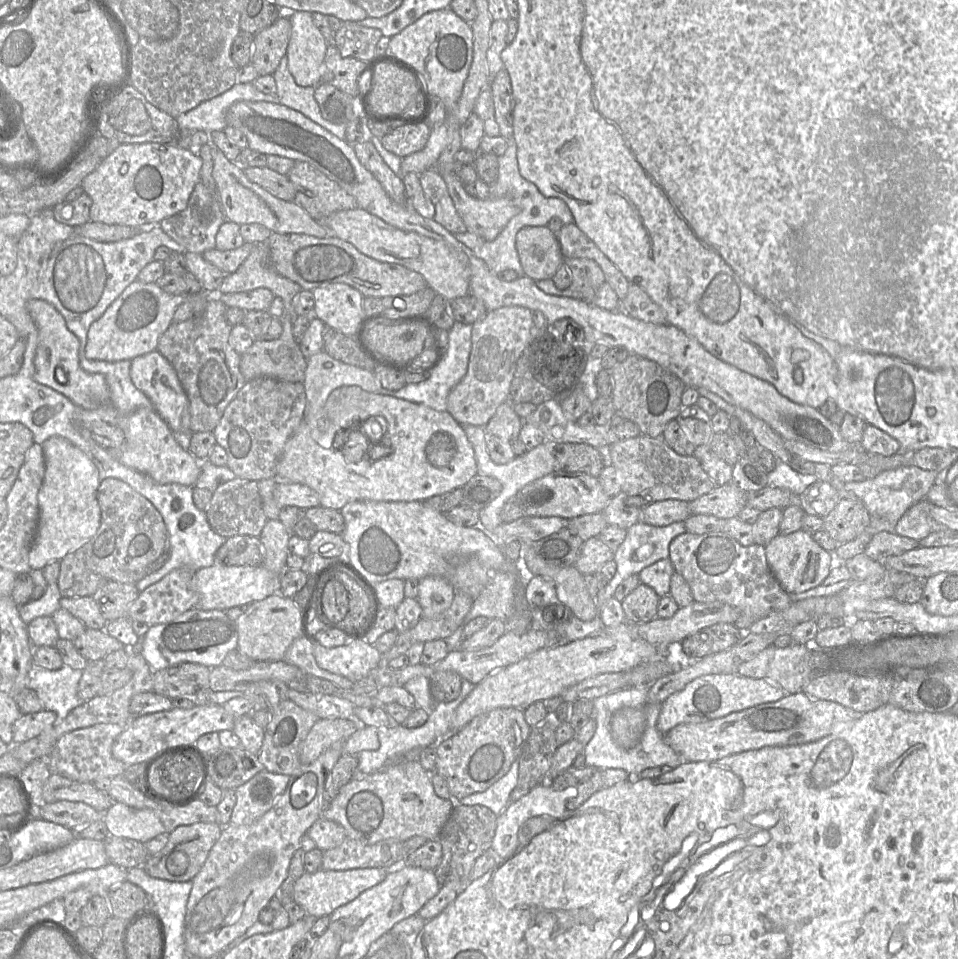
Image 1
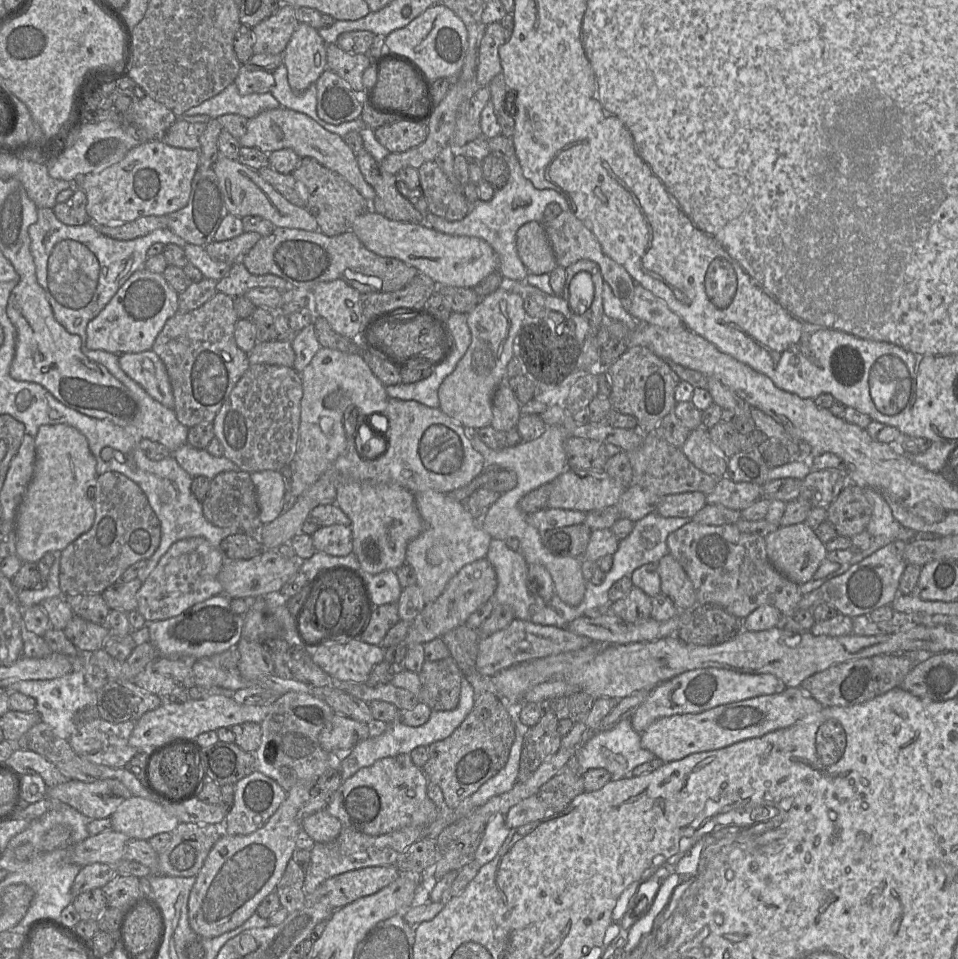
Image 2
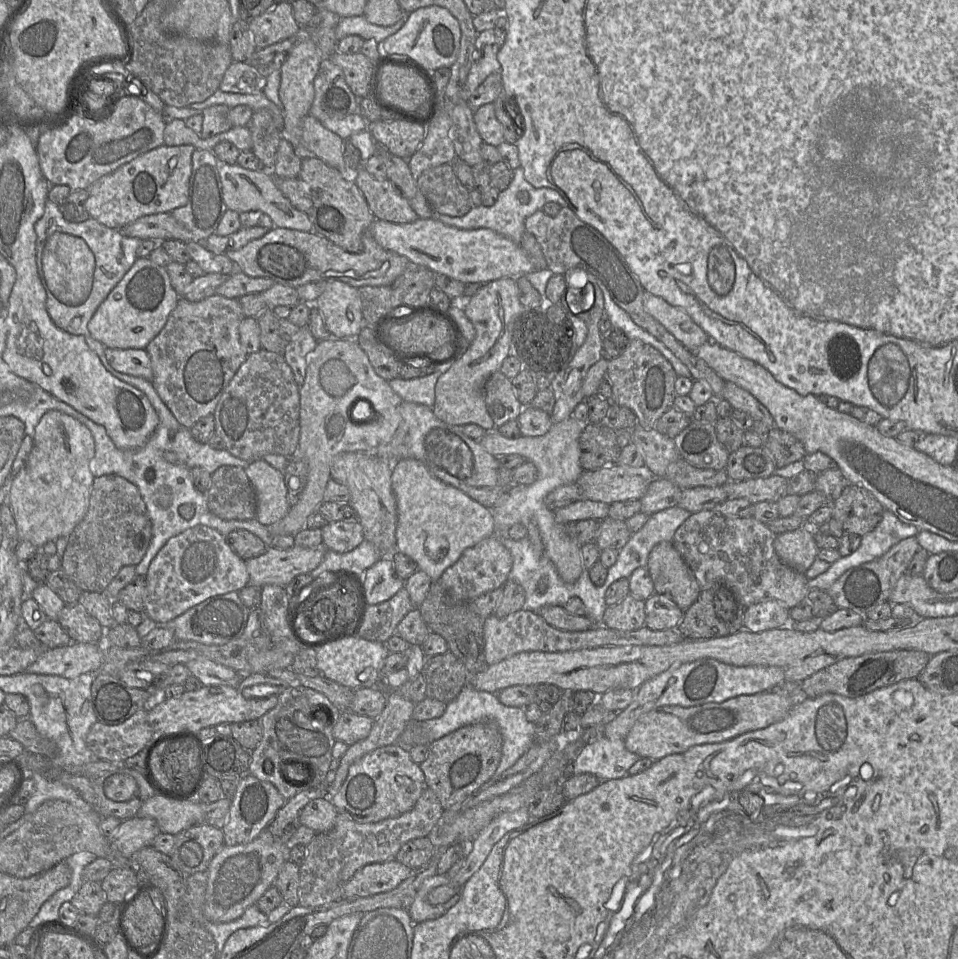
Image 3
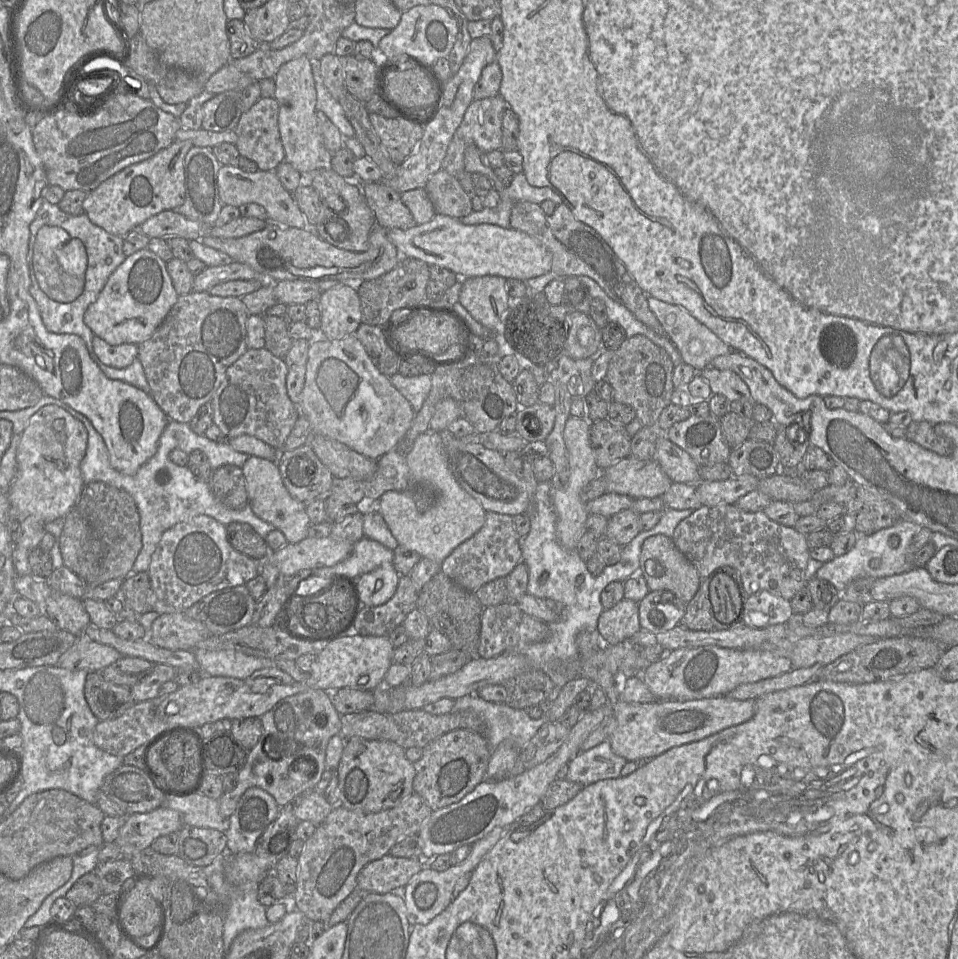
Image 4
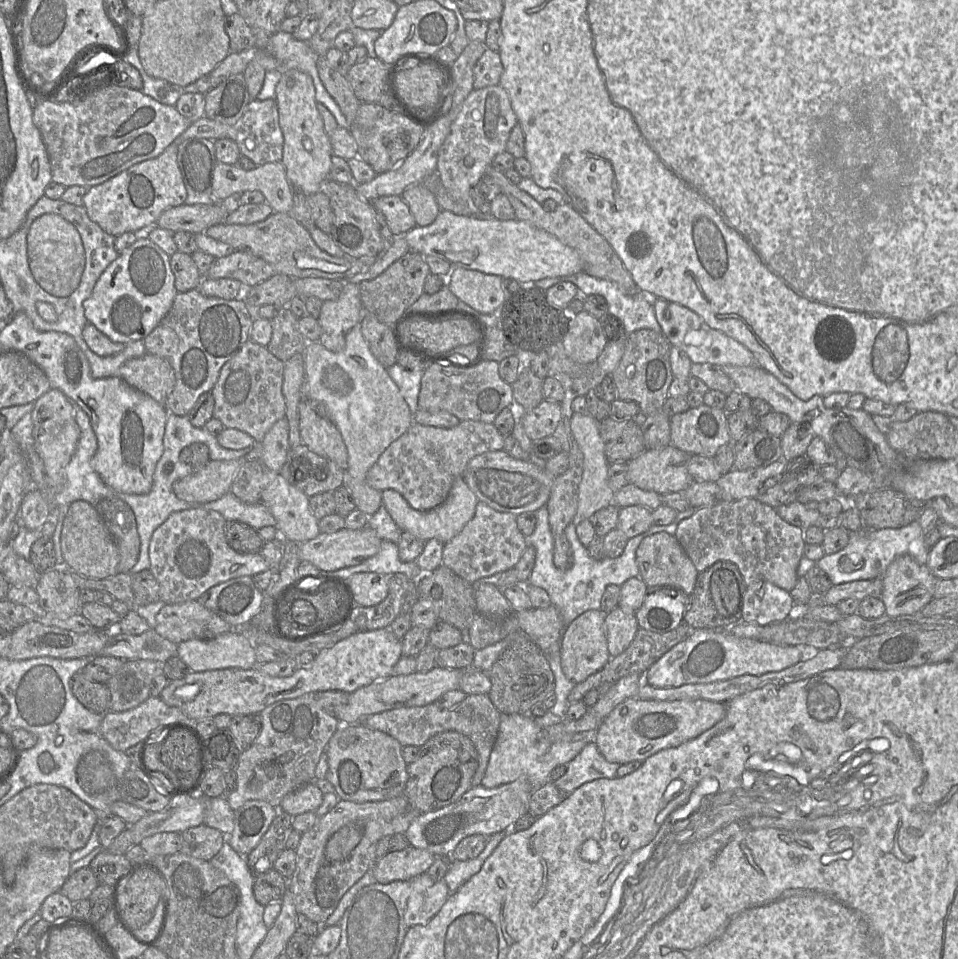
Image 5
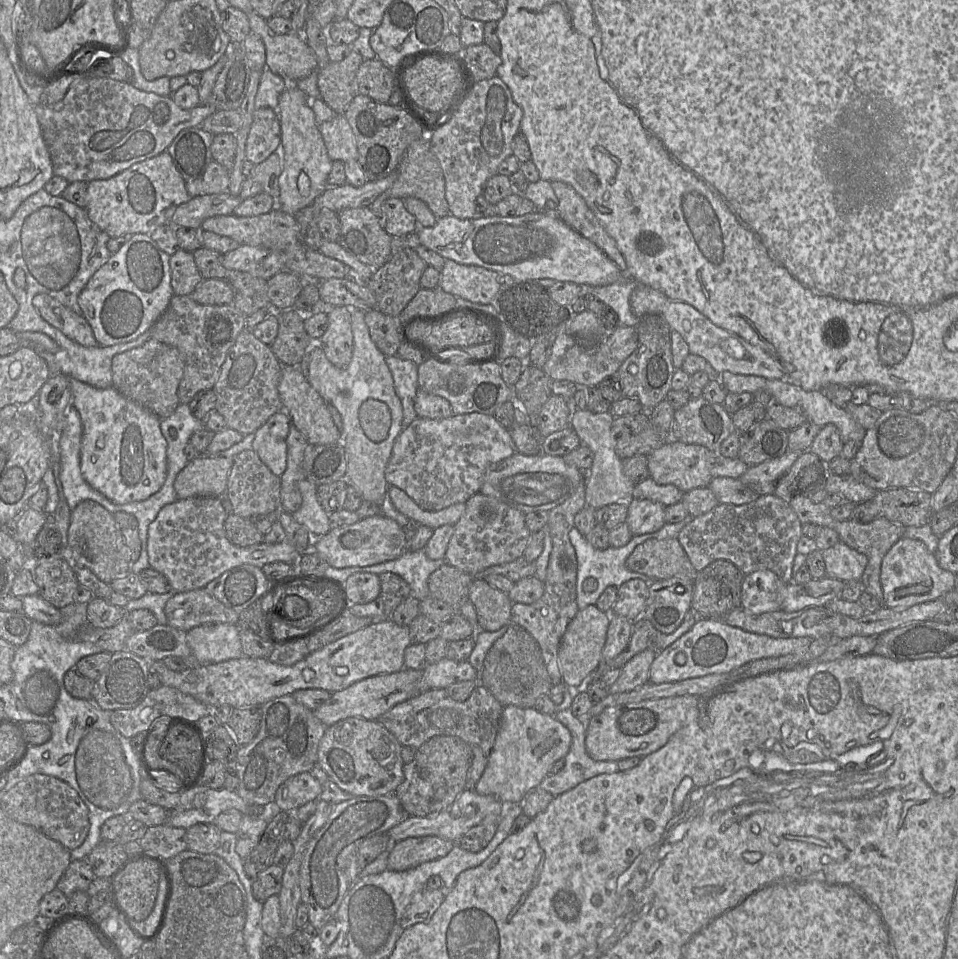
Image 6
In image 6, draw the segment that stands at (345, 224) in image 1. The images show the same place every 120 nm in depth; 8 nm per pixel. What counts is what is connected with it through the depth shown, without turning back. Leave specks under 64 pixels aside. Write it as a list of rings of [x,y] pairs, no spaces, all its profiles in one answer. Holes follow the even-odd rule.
[[[536,210],[522,216],[495,215],[480,219],[459,219],[449,214],[439,218],[433,227],[418,227],[416,231],[421,245],[445,259],[510,275],[515,283],[553,279],[597,287],[629,278],[595,243],[566,224],[558,213]]]

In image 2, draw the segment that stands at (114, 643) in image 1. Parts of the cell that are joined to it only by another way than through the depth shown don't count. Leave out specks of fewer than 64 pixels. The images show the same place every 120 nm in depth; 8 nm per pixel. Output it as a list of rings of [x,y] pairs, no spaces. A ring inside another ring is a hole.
[[[74,615],[63,630],[66,637],[81,654],[90,654],[102,649],[111,633],[106,626],[101,626]]]

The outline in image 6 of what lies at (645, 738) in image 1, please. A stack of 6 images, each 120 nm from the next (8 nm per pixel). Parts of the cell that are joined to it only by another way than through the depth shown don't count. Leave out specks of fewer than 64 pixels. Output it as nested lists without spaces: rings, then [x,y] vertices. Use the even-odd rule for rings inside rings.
[[[570,709],[557,712],[554,716],[570,731],[572,743],[569,752],[563,759],[563,768],[554,775],[547,775],[537,788],[556,797],[590,778],[618,771],[617,762],[595,761],[587,754],[585,747],[586,721],[584,719],[573,716]]]

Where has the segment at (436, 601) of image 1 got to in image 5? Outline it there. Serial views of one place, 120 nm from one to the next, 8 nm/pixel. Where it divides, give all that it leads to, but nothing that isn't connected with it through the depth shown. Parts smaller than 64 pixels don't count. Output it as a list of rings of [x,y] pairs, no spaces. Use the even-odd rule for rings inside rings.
[[[457,477],[452,484],[447,499],[436,509],[431,511],[417,511],[413,509],[405,498],[395,490],[382,492],[382,504],[386,507],[389,515],[402,532],[408,532],[427,542],[431,539],[438,539],[447,543],[461,532],[464,526],[473,518],[478,499],[470,490],[462,477]]]

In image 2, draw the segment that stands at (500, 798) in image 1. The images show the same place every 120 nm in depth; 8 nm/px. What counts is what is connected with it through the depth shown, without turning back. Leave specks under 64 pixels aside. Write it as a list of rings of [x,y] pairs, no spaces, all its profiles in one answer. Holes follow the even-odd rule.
[[[514,704],[512,707],[514,707],[515,740],[512,744],[508,761],[503,769],[487,780],[475,793],[466,799],[474,807],[480,807],[492,797],[510,791],[517,782],[523,740],[529,728],[519,718],[518,708],[520,704]]]

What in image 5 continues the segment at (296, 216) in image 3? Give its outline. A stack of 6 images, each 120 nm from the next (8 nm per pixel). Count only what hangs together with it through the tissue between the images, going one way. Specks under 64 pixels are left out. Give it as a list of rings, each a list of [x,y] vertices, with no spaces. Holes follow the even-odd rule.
[[[218,162],[215,165],[212,177],[212,195],[217,202],[221,202],[232,194],[253,190],[260,191],[264,195],[265,201],[274,212],[291,214],[294,205],[293,187],[287,179],[282,162],[266,163],[250,171],[241,169],[237,164]]]

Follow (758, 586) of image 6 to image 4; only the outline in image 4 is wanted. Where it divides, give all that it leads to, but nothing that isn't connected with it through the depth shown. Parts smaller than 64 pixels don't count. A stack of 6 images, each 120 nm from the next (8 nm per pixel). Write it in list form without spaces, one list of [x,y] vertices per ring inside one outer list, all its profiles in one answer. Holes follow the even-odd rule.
[[[762,591],[750,595],[745,603],[743,623],[753,629],[762,629],[791,621],[793,610],[790,601]]]

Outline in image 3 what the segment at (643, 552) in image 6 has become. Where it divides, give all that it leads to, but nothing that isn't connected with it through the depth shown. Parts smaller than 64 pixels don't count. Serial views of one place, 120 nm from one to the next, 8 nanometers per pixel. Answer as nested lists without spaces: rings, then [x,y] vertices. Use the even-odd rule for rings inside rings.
[[[672,542],[656,544],[649,553],[646,568],[655,592],[671,598],[683,611],[699,596],[697,580]]]

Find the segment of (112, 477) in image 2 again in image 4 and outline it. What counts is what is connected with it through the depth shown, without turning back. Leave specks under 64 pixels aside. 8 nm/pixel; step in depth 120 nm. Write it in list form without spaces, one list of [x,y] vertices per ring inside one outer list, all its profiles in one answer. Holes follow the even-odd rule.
[[[91,482],[84,485],[76,503],[76,509],[88,523],[99,543],[99,566],[97,579],[89,587],[113,579],[125,579],[142,549],[140,516],[132,496],[125,490],[104,482]]]

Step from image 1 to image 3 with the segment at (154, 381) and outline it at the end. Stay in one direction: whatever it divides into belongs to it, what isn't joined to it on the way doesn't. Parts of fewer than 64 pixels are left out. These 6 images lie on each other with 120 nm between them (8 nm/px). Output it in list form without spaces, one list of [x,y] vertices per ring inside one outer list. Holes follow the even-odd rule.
[[[105,349],[105,356],[110,366],[116,371],[152,380],[153,372],[149,354],[145,349]]]

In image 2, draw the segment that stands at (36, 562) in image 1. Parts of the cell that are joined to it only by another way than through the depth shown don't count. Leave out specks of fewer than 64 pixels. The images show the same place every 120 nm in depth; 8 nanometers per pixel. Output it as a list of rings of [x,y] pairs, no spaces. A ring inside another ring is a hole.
[[[67,424],[42,425],[35,438],[36,460],[34,474],[19,504],[16,516],[16,550],[23,562],[38,563],[47,552],[62,551],[87,532],[95,519],[94,496],[98,477],[96,459],[86,437]]]

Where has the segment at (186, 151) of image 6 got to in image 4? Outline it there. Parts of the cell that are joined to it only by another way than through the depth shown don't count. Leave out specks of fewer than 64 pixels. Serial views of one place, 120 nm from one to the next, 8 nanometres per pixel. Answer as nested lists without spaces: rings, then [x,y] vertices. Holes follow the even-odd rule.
[[[192,146],[184,159],[185,201],[172,210],[183,216],[213,227],[223,207],[219,196],[217,175],[222,165],[212,152],[212,147]]]

